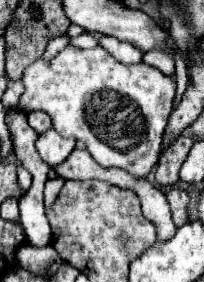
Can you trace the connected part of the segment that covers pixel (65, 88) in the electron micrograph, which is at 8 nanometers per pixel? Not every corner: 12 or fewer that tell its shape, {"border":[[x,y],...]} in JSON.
{"border":[[66,46],[24,72],[44,110],[102,166],[146,178],[176,82]]}

